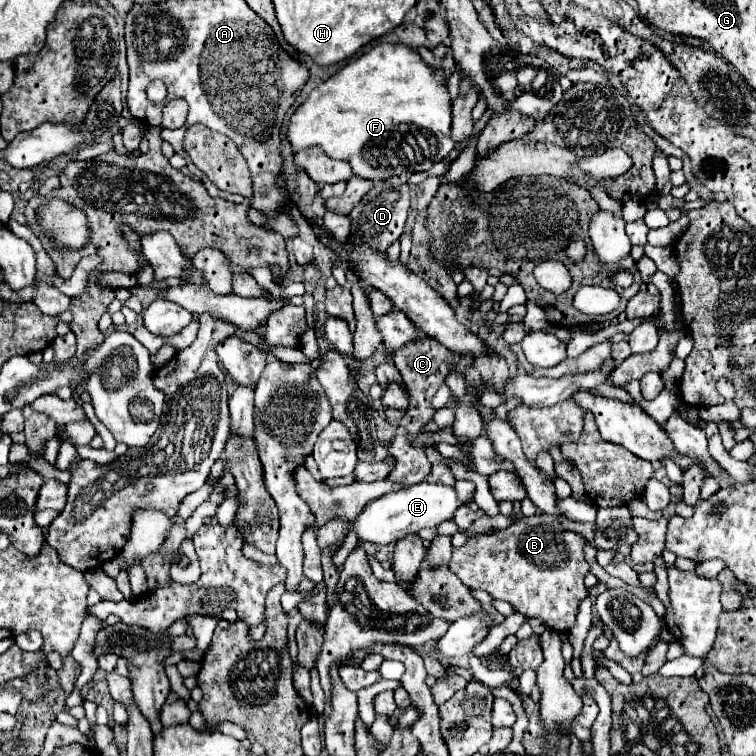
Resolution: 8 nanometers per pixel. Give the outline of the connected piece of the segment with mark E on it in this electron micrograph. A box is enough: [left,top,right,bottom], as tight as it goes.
[317,482,473,548]

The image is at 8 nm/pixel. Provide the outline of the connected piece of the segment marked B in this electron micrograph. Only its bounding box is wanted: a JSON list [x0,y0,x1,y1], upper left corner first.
[449,512,589,632]

